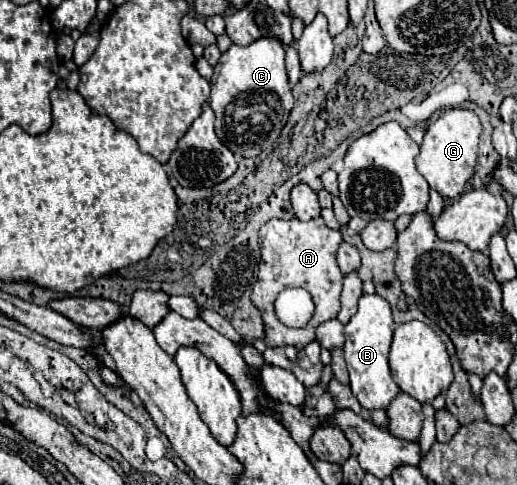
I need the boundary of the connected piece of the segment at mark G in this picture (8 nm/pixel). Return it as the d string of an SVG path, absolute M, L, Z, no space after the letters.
M449 108L435 118L427 130L417 156L417 170L425 176L431 188L435 188L443 198L455 198L463 192L467 180L473 176L477 166L477 146L479 146L481 122L473 110Z

